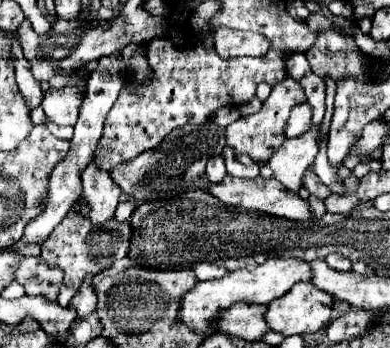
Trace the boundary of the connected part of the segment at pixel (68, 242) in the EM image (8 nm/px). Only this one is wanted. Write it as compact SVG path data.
M75 203L69 215L63 219L63 223L59 223L59 227L55 227L51 237L43 243L43 261L63 271L63 283L59 287L59 305L63 307L69 305L71 297L77 293L79 285L87 275L97 275L99 271L105 271L107 267L111 267L115 259L125 257L129 249L129 237L131 237L129 223L121 223L119 227L115 221L109 221L105 227L93 227L81 215L79 203Z

